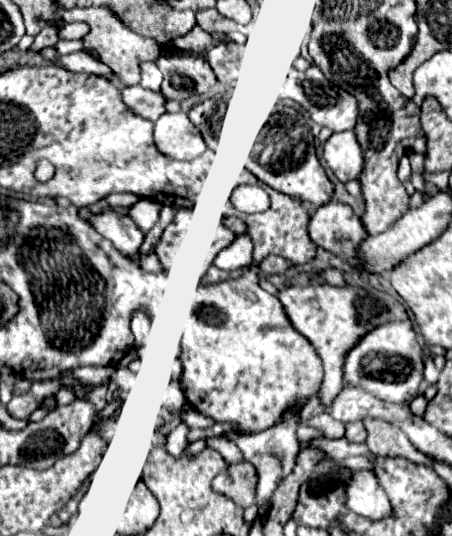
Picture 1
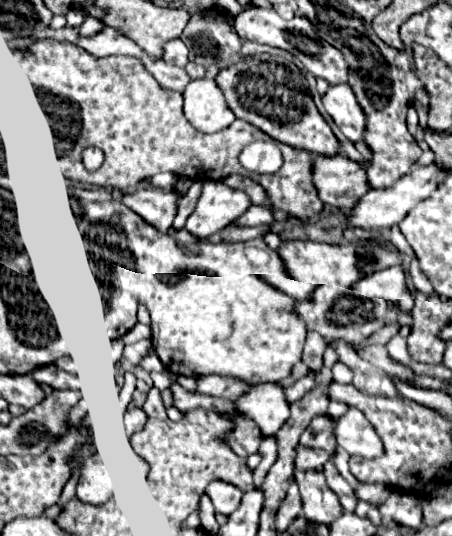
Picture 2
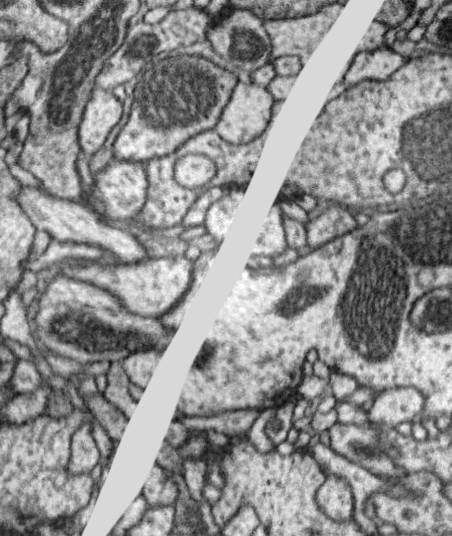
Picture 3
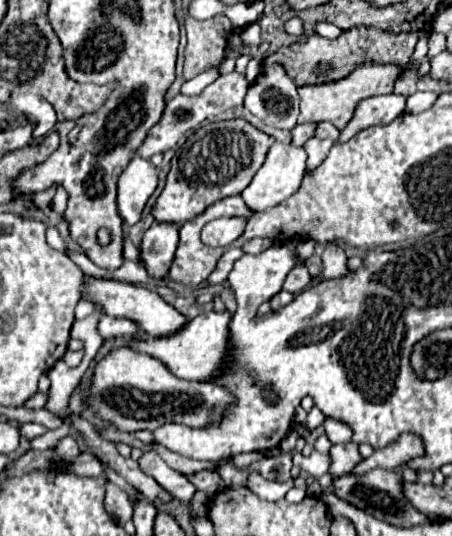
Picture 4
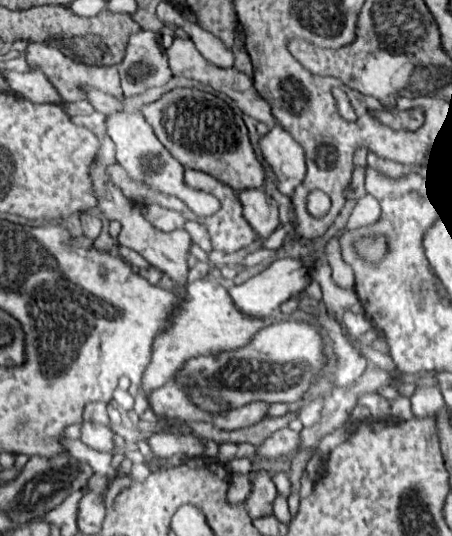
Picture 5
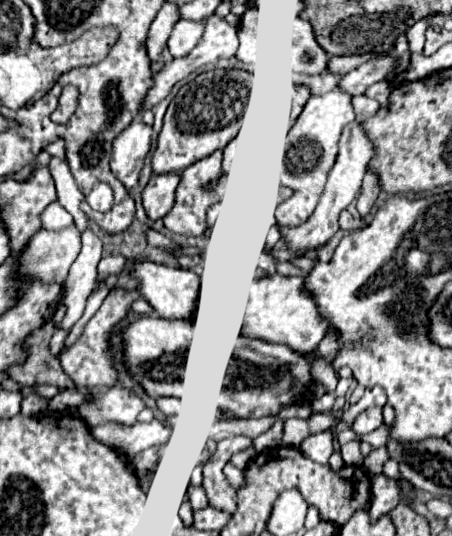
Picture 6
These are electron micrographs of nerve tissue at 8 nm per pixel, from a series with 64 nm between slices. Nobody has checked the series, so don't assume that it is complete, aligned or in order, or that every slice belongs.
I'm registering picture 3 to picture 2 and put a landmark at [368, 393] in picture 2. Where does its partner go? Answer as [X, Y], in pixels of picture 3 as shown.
[64, 416]

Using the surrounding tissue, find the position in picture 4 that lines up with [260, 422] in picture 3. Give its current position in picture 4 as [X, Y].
[260, 465]

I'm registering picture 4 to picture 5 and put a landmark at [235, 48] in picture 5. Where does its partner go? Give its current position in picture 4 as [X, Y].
[182, 77]

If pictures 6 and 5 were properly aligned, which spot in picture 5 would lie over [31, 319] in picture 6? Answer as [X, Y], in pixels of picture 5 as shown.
[394, 317]

